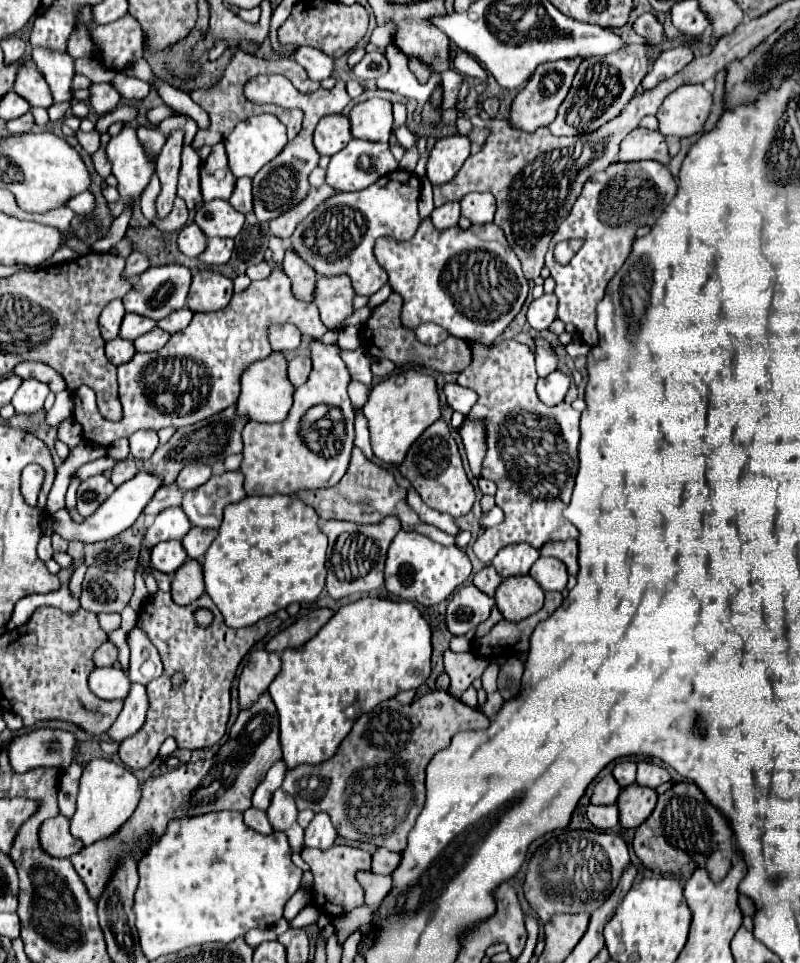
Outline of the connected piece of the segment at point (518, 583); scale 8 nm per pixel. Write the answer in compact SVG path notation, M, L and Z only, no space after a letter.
M528 574L510 576L496 588L496 608L510 622L520 622L538 612L544 604L544 592Z

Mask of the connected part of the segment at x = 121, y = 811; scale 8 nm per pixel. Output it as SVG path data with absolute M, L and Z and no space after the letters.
M104 758L90 760L84 766L84 772L80 778L78 802L76 802L76 812L70 820L72 822L70 830L74 836L78 836L84 842L84 846L104 840L106 836L114 834L122 822L128 820L128 816L134 812L139 800L139 781L128 768L124 768L112 760L104 760Z

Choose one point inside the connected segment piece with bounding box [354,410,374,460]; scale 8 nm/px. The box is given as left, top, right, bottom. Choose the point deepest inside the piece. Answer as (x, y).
(361, 434)

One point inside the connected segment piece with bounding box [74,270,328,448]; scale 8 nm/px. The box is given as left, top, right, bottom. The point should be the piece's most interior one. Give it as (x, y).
(208, 357)

